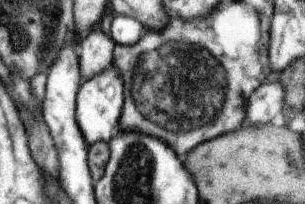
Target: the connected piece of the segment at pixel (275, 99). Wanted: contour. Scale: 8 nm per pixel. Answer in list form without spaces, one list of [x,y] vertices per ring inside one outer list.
[[[277,79],[256,89],[247,105],[246,125],[268,125],[284,109],[284,85]]]

